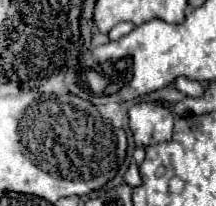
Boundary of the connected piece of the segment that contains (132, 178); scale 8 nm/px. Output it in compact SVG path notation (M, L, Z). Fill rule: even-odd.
M132 163L132 165L130 165L130 169L126 171L126 175L124 175L124 183L126 183L128 187L132 187L132 189L136 189L136 187L140 187L140 185L142 185L142 179L140 179L138 165L136 165L136 163Z

